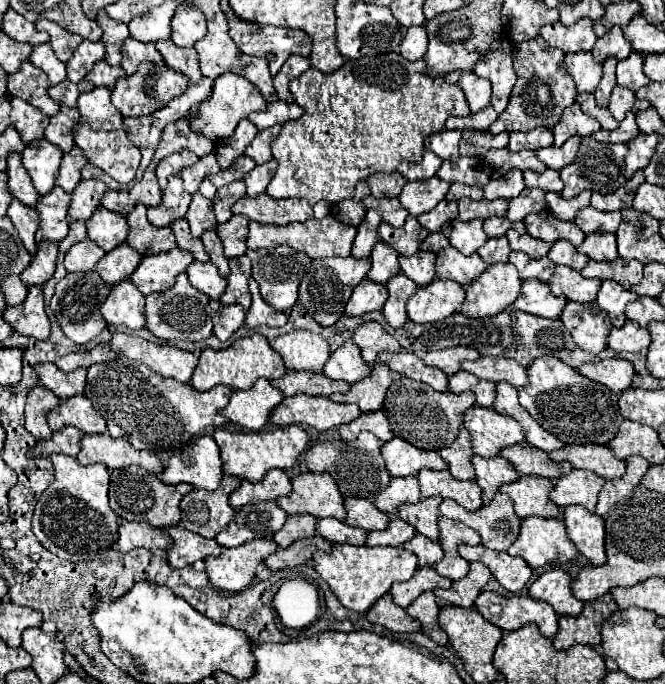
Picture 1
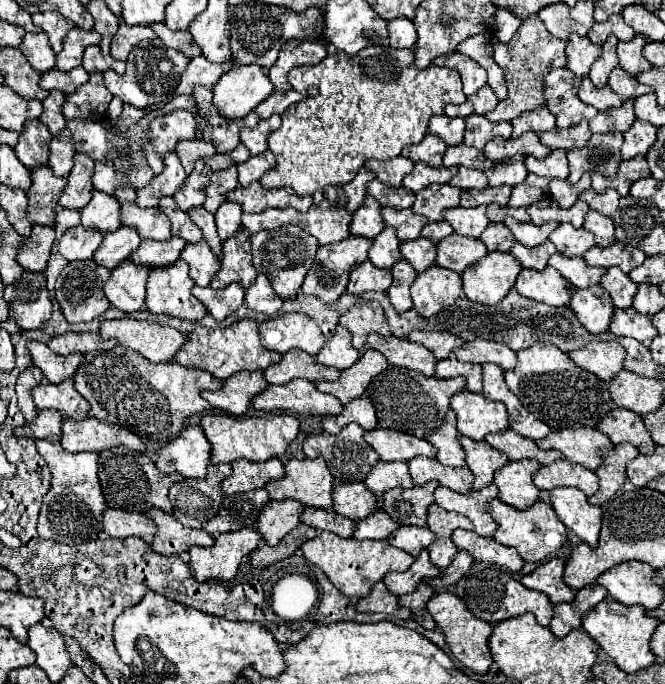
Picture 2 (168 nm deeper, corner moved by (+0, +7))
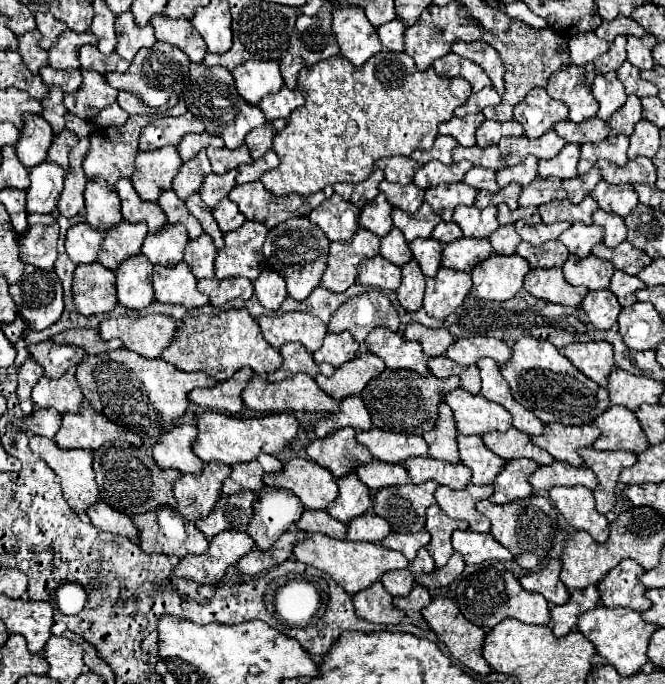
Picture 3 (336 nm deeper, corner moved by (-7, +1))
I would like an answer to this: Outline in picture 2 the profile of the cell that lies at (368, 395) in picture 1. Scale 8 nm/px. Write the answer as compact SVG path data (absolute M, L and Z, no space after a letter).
M364 349L362 357L350 369L340 371L338 381L316 381L316 389L334 395L346 405L354 397L362 397L370 381L386 367L386 359L376 349Z

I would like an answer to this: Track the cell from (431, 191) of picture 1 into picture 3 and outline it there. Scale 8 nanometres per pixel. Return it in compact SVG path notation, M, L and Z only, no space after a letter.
M427 161L425 165L421 165L415 171L415 179L413 183L417 187L421 187L423 191L437 187L441 183L459 183L463 181L463 175L471 169L473 165L467 161L461 163L453 163L453 165L443 165L439 161Z

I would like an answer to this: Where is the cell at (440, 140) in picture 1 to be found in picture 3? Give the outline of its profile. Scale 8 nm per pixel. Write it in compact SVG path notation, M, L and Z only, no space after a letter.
M479 113L479 115L469 115L469 117L453 117L445 123L439 125L439 135L451 135L453 139L457 139L459 145L463 147L473 147L475 145L475 131L477 127L481 125L485 117Z

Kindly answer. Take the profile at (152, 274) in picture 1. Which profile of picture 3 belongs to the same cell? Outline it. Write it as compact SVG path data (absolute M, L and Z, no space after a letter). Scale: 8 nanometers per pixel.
M167 225L159 233L149 233L145 237L141 253L153 265L177 265L183 261L183 251L189 243L183 225Z

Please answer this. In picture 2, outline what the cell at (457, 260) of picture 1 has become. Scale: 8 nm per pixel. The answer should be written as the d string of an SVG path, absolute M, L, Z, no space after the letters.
M452 233L444 241L440 241L436 247L438 247L436 265L456 271L456 273L460 273L468 265L480 261L488 253L486 245L480 239L464 237L458 233Z

